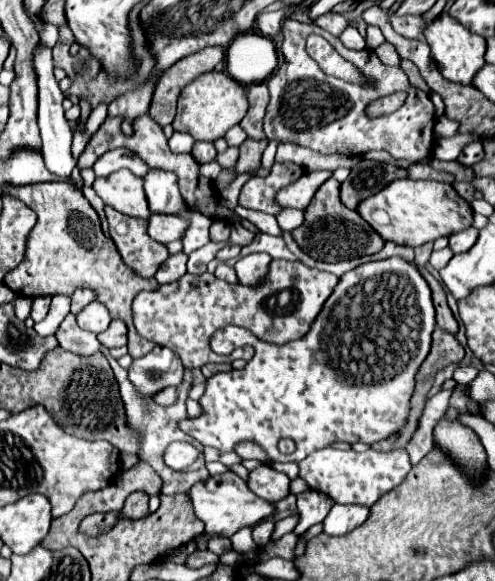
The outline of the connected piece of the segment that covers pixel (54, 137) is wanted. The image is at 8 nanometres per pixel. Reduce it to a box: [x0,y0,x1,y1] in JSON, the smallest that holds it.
[34,49,76,177]

